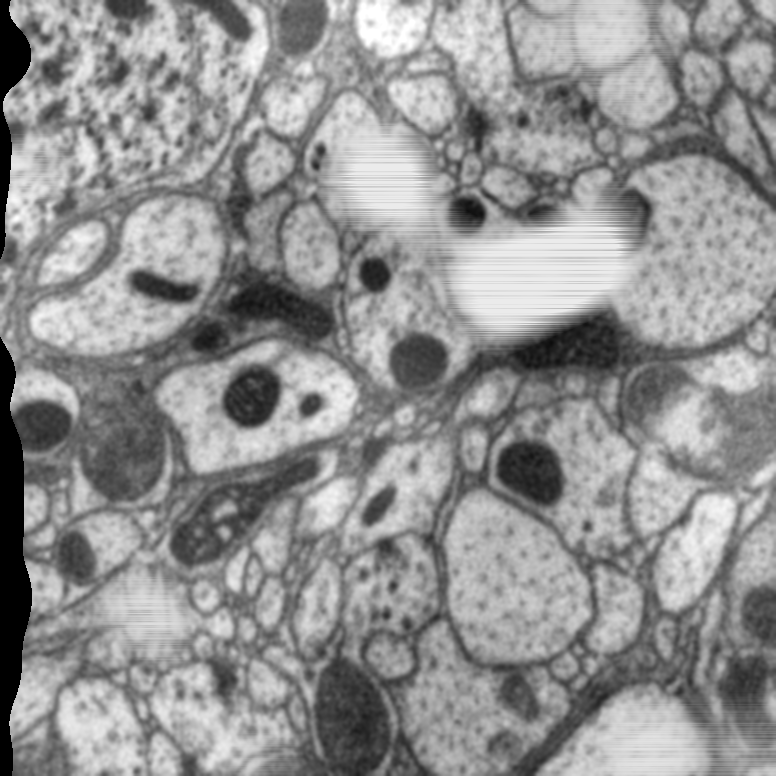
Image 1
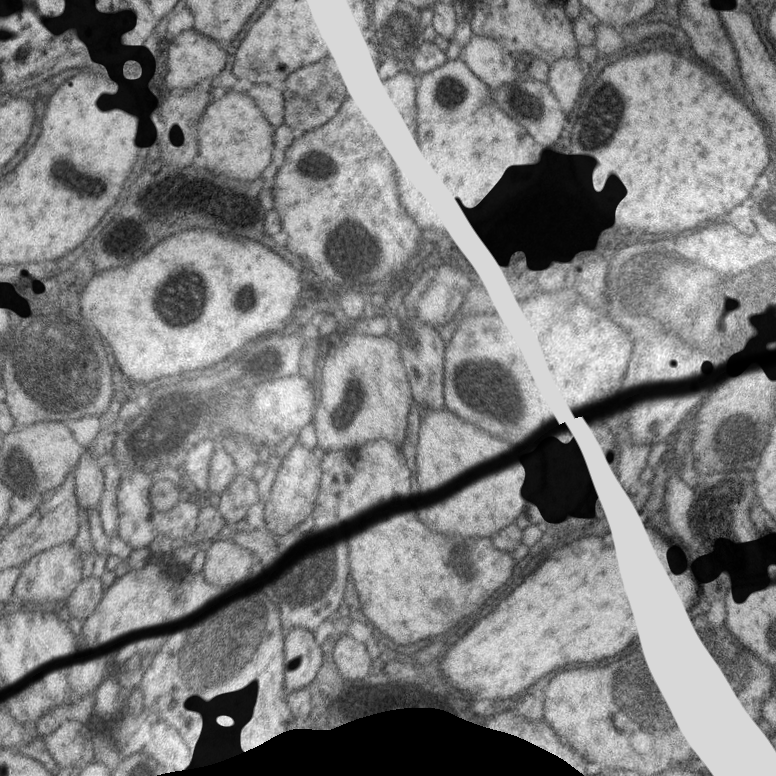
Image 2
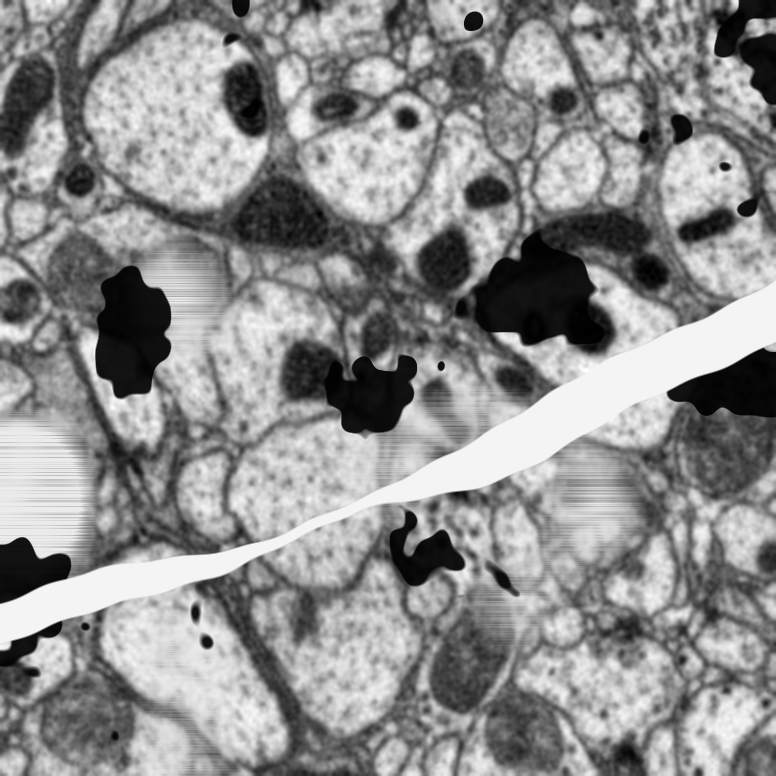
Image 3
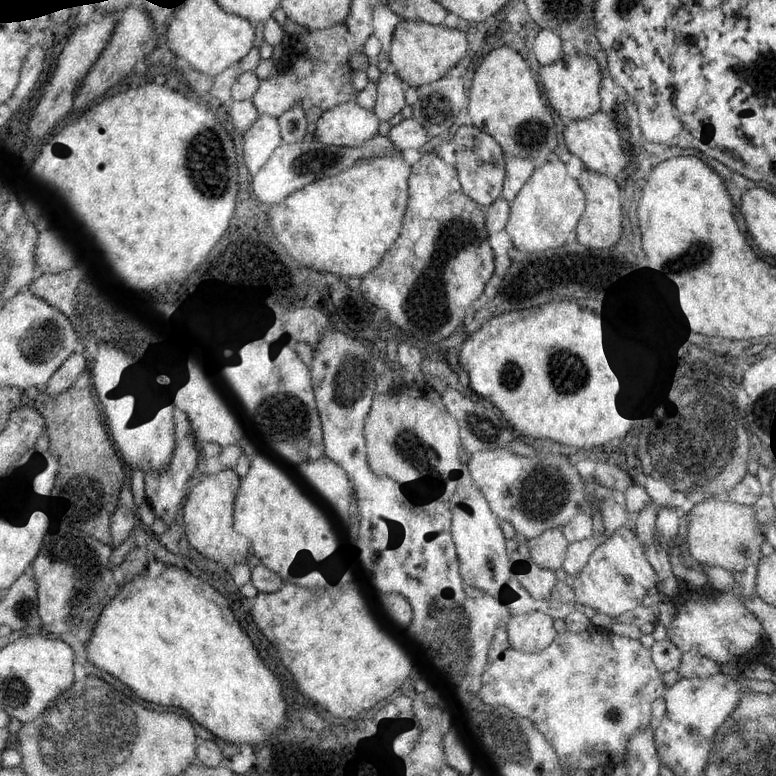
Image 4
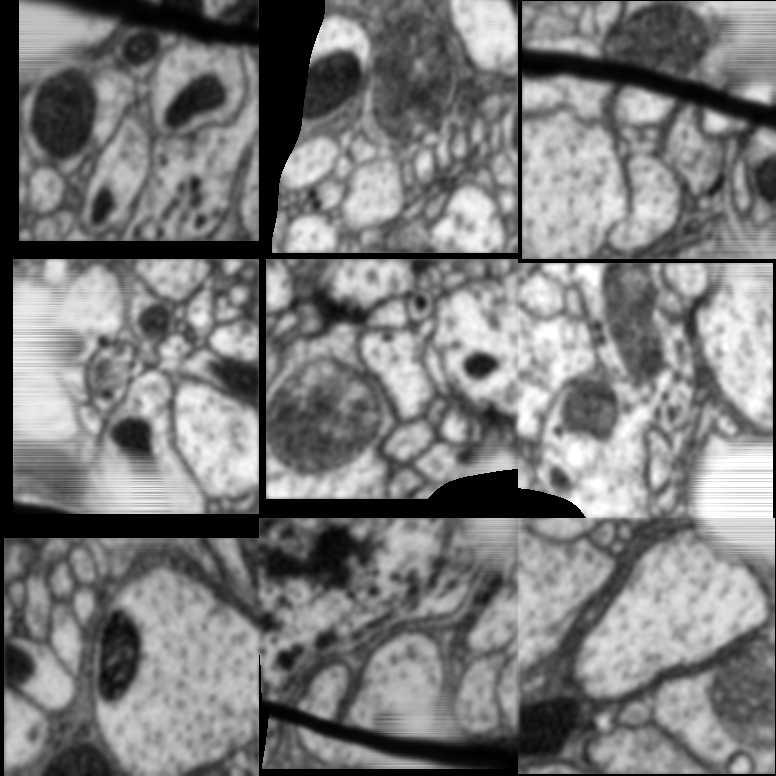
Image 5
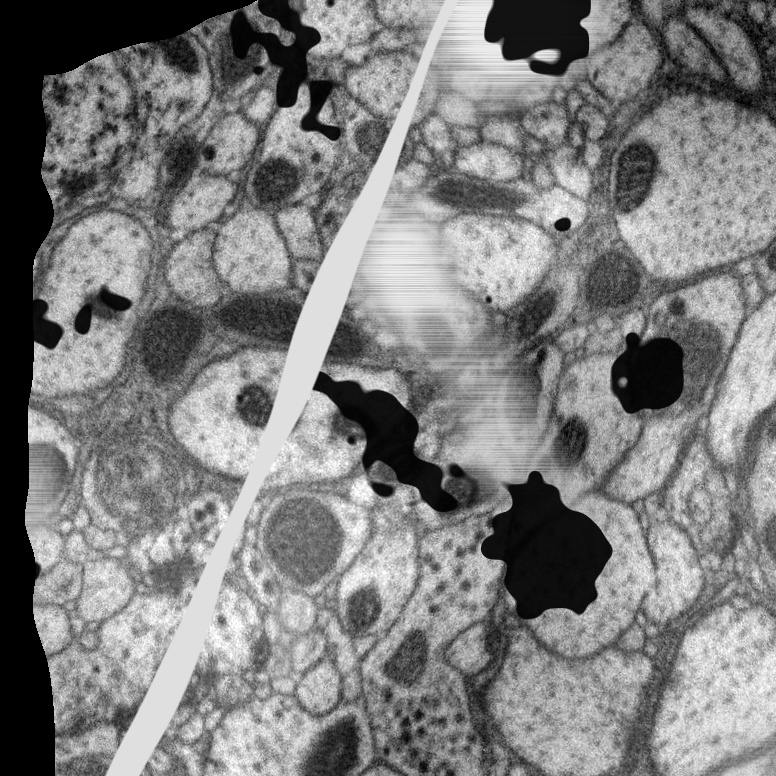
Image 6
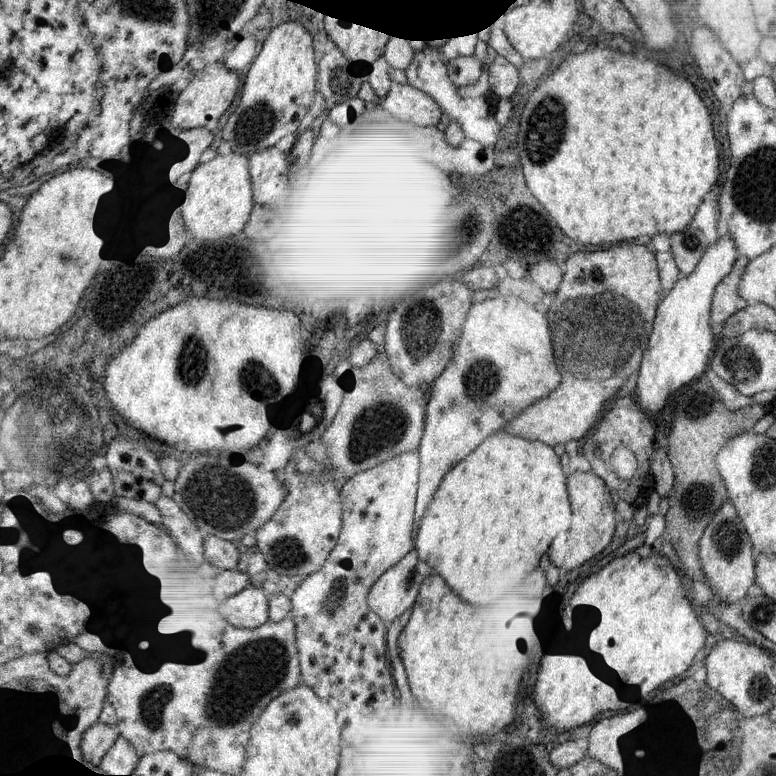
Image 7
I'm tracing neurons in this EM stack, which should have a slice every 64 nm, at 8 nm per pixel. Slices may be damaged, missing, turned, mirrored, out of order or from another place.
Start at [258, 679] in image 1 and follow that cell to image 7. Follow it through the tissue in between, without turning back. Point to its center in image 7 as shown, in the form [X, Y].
[246, 611]

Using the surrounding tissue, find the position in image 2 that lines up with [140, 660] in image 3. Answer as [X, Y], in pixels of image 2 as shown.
[614, 622]

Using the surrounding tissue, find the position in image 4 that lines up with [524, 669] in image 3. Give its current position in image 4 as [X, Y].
[493, 681]

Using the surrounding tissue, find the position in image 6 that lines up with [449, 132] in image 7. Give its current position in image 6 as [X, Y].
[537, 185]

